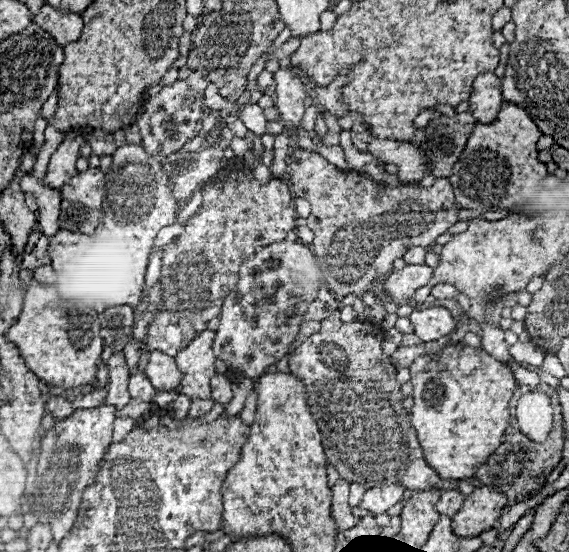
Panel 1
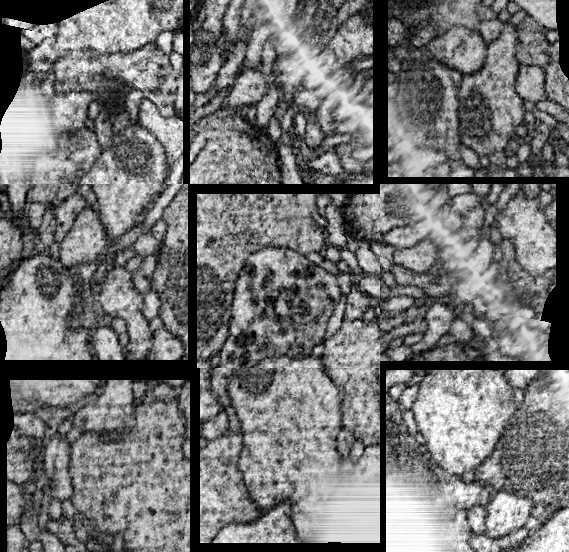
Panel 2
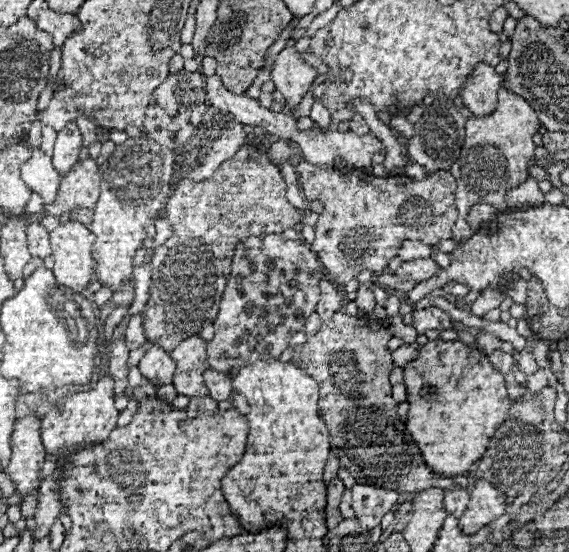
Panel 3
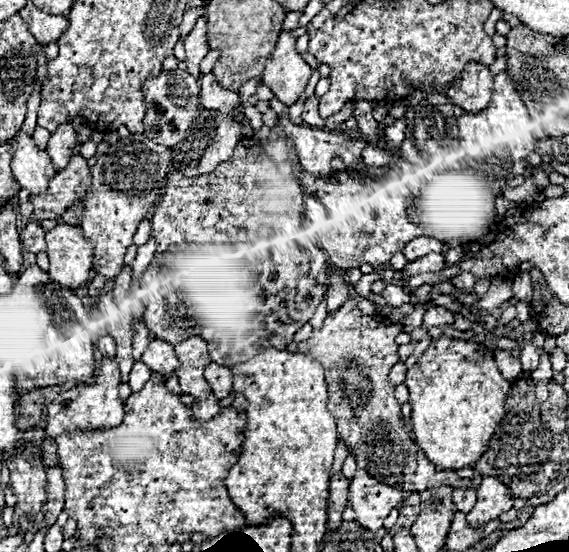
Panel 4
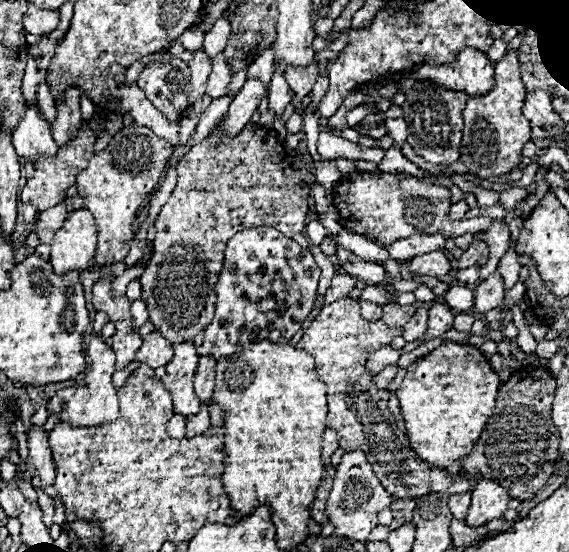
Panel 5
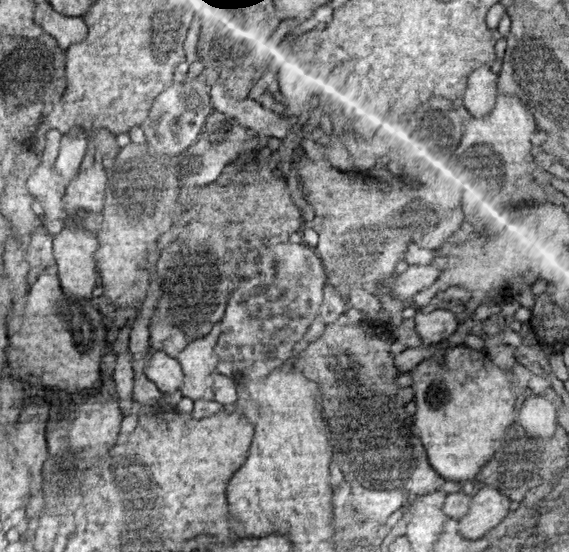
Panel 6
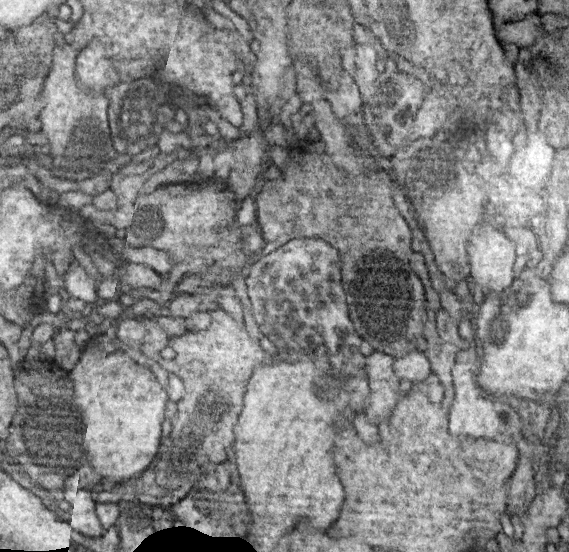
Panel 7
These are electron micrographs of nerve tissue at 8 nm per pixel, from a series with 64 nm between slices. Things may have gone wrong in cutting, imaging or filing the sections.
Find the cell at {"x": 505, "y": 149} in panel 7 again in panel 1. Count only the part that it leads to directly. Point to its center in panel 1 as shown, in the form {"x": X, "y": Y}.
{"x": 63, "y": 166}

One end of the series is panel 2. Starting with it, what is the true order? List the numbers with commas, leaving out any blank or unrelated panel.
2, 5, 7, 4, 3, 6, 1

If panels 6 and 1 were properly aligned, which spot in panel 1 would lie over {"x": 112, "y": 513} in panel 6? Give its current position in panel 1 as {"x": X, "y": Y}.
{"x": 108, "y": 510}

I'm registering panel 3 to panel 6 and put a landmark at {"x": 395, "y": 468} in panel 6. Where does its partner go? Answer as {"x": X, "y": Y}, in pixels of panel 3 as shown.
{"x": 391, "y": 465}

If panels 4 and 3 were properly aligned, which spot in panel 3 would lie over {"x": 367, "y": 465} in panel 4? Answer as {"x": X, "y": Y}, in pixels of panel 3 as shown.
{"x": 362, "y": 468}

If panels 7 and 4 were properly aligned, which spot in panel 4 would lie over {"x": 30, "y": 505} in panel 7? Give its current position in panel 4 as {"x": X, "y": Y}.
{"x": 545, "y": 513}

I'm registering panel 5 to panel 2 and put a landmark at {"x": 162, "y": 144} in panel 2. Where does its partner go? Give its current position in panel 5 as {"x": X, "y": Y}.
{"x": 157, "y": 135}

